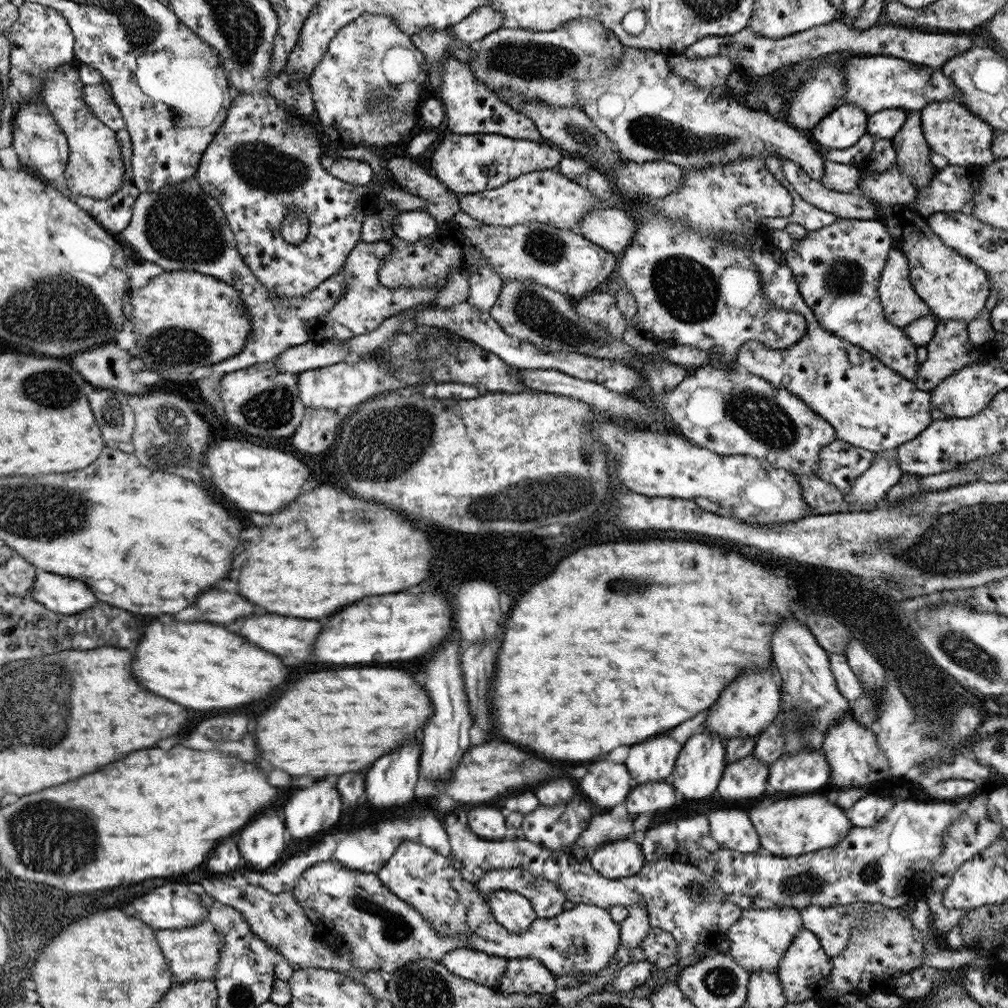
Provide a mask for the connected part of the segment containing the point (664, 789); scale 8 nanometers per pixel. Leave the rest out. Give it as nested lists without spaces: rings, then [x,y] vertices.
[[[669,780],[636,785],[625,800],[629,814],[636,816],[646,812],[658,813],[671,808],[678,802],[678,794]]]

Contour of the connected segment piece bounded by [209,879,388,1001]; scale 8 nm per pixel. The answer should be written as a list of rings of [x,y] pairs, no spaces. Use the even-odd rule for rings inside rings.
[[[217,879],[212,882],[212,886],[214,886],[214,890],[209,894],[211,898],[214,901],[235,908],[260,940],[267,942],[272,948],[277,948],[284,960],[290,964],[292,970],[306,968],[336,970],[344,976],[364,980],[366,986],[370,988],[370,993],[374,994],[378,1000],[384,1001],[386,999],[388,976],[379,968],[370,972],[362,972],[353,966],[348,949],[335,950],[331,945],[318,941],[314,937],[314,924],[310,922],[307,914],[304,914],[301,904],[295,899],[291,891],[272,893],[254,884],[248,884],[242,890],[242,888],[226,884],[226,882],[220,882]]]

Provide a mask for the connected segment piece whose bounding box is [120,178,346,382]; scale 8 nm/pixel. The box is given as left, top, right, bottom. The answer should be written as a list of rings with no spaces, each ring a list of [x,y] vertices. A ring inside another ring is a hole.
[[[195,178],[169,184],[158,193],[140,193],[132,207],[131,222],[120,237],[129,250],[164,270],[206,273],[232,285],[242,295],[251,312],[253,334],[237,356],[212,365],[209,378],[216,382],[235,370],[270,365],[286,349],[310,342],[312,333],[308,333],[306,324],[314,317],[324,316],[336,304],[346,282],[345,274],[341,273],[326,279],[316,291],[302,298],[274,296],[245,263],[217,197],[207,193]]]

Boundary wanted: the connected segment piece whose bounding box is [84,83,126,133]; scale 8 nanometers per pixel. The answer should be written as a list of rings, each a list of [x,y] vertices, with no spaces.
[[[85,85],[84,97],[89,105],[90,112],[93,112],[106,125],[114,129],[114,132],[125,131],[126,125],[120,112],[119,106],[115,103],[112,93],[106,90],[106,85]]]

